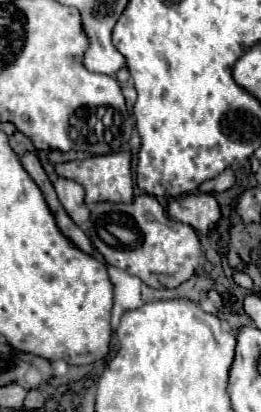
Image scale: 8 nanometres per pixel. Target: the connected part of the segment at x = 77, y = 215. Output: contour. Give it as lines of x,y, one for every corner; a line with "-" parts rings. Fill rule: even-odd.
58,179
54,183
54,189
58,193
58,199
60,199
62,207
70,215
70,219
76,225
84,225
88,221
88,217
90,217
90,211
88,211
86,203
84,203
84,189
82,189
82,185
78,185
76,181

